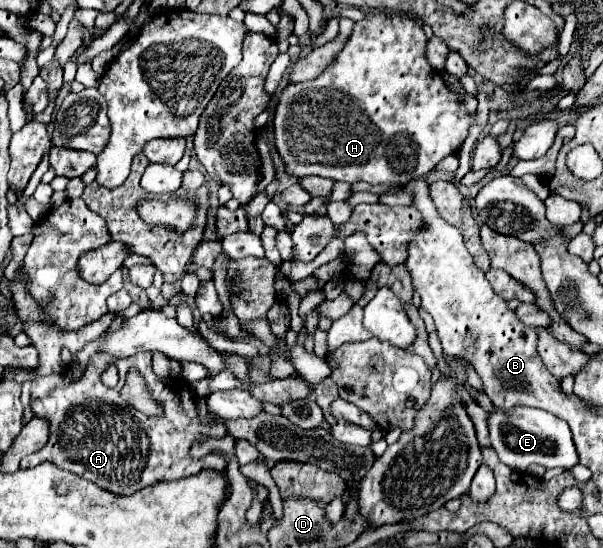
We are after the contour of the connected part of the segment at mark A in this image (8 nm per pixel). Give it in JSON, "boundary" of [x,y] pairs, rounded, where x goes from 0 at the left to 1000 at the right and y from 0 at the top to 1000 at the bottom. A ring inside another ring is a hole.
{"boundary":[[[234,642],[234,646],[224,646],[211,657],[191,661],[191,668],[197,675],[197,701],[191,708],[177,708],[167,697],[167,682],[177,668],[181,668],[177,650],[158,650],[158,657],[151,661],[151,672],[144,672],[141,686],[131,693],[111,697],[111,690],[104,682],[95,682],[95,686],[71,686],[71,690],[55,697],[55,737],[51,737],[51,745],[58,752],[58,759],[71,759],[85,770],[85,796],[81,796],[81,807],[75,810],[75,818],[68,818],[65,825],[35,839],[35,854],[55,854],[61,847],[85,843],[101,858],[114,858],[134,872],[154,876],[164,891],[187,898],[187,901],[201,901],[201,905],[224,901],[234,891],[254,887],[264,880],[284,880],[284,876],[310,872],[310,869],[327,865],[340,854],[357,858],[357,861],[373,861],[376,847],[370,839],[317,839],[317,832],[313,832],[320,807],[337,807],[343,799],[373,799],[376,781],[370,774],[353,774],[353,770],[340,770],[330,763],[327,741],[323,741],[323,719],[303,690],[297,690],[297,686],[294,690],[264,690],[250,672],[250,642]],[[217,668],[234,668],[234,682],[250,693],[247,708],[274,748],[274,755],[267,763],[247,763],[247,759],[234,755],[231,748],[224,748],[221,741],[214,741],[201,730],[197,712],[207,701],[207,686],[211,686]]]}

